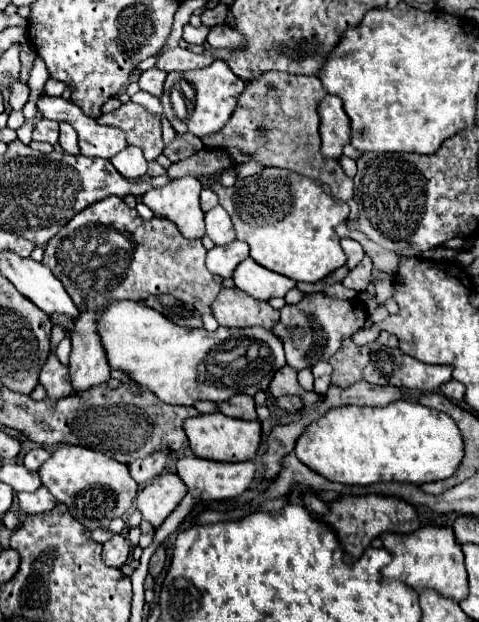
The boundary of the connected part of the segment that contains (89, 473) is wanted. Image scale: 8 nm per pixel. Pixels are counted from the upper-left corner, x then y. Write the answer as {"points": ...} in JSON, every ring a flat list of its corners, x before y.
{"points":[[57,446,51,458,39,468,39,476,57,502,67,504,71,516,89,530,107,528,113,518,123,516,131,508,137,494,137,482,131,478,125,464,83,446]]}

